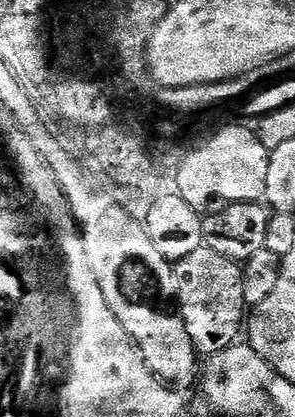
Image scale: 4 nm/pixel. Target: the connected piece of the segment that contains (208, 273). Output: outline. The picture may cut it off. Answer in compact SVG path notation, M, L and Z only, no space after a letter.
M205 246L176 264L176 304L182 321L192 334L194 347L203 357L209 358L235 343L243 335L248 305L244 298L242 270L235 261L216 254Z

